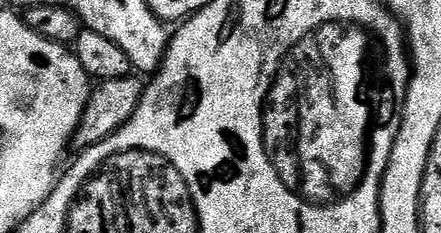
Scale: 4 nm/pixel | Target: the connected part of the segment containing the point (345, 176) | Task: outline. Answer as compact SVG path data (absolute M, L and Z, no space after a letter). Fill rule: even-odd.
M324 19L304 31L276 59L276 71L268 79L268 91L260 99L260 151L270 151L270 133L281 131L274 155L277 160L293 159L300 166L300 187L292 190L296 203L316 211L328 211L328 207L340 207L340 203L348 203L360 195L372 168L376 130L384 124L384 111L394 105L394 73L388 68L389 61L390 49L384 35L369 23L360 23L360 19ZM296 75L304 82L300 92L292 84Z

